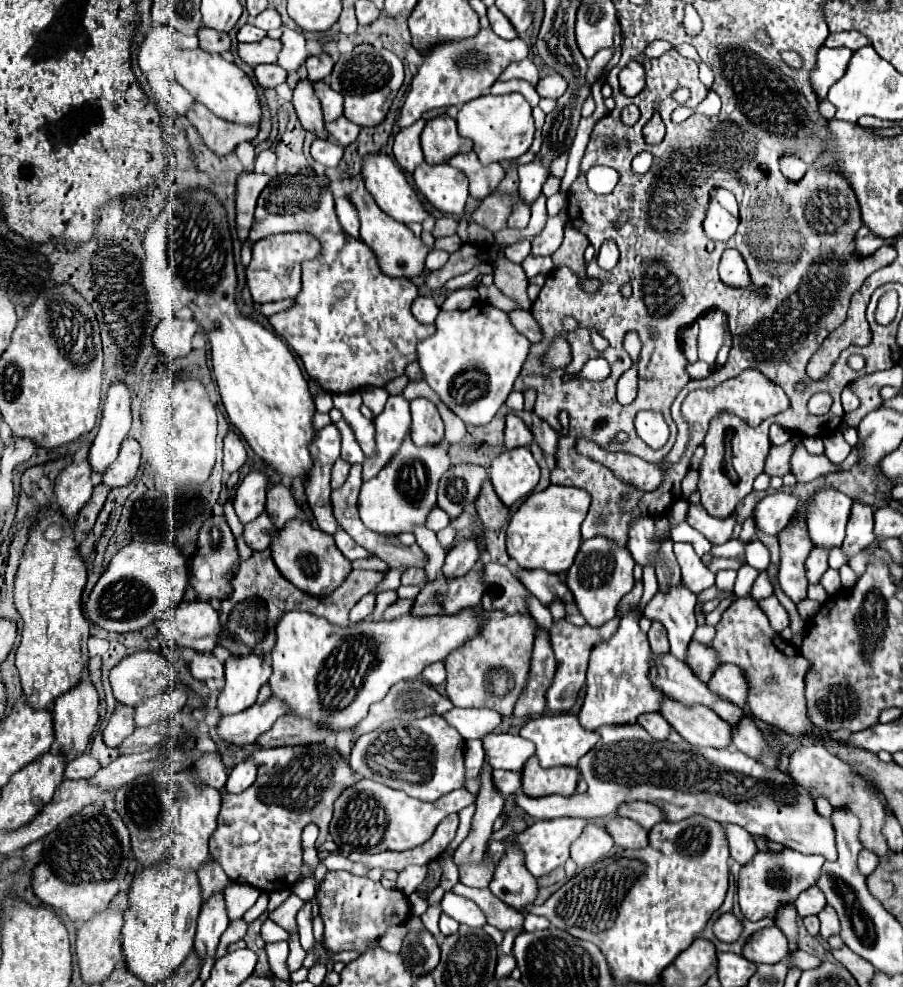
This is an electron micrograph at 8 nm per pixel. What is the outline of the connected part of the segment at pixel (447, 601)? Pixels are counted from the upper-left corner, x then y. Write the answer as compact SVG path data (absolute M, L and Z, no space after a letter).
M473 513L473 539L479 541L479 561L473 571L459 579L437 579L427 583L415 599L413 613L417 615L453 615L465 607L479 605L483 595L483 581L479 581L479 569L485 565L485 529L477 513Z

